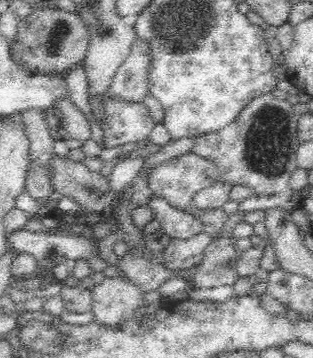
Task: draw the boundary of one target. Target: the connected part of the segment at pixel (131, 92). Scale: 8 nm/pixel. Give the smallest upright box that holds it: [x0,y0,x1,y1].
[107,40,148,103]

